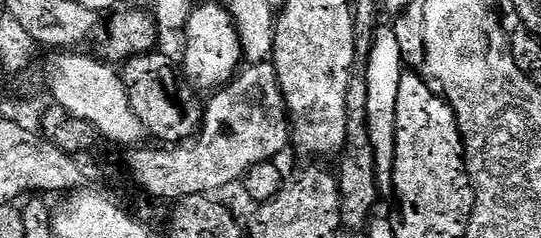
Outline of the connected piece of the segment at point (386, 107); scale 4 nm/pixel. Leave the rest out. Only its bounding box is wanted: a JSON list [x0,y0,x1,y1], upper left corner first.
[366,25,406,191]

